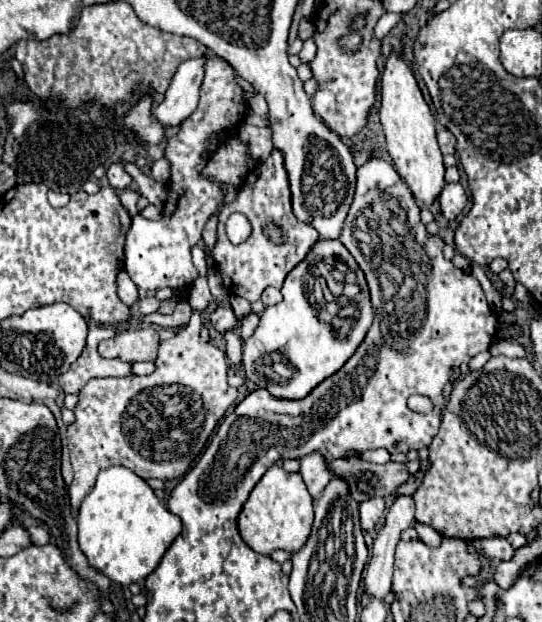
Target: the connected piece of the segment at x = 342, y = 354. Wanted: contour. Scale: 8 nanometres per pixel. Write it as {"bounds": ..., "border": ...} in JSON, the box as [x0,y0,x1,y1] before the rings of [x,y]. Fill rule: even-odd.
{"bounds":[243,239,373,400],"border":[[[320,239],[313,245],[306,256],[309,265],[312,264],[312,257],[316,260],[340,258],[357,274],[358,285],[361,288],[361,294],[357,298],[359,316],[357,316],[355,326],[347,334],[347,338],[339,338],[329,324],[321,322],[319,312],[305,298],[303,276],[307,274],[307,262],[299,262],[287,274],[287,278],[285,278],[285,282],[281,286],[283,300],[279,304],[275,304],[275,306],[265,308],[265,312],[261,314],[261,322],[259,322],[255,334],[247,342],[243,342],[243,366],[245,366],[247,378],[253,380],[259,388],[267,388],[275,398],[285,398],[285,400],[305,398],[319,382],[323,382],[325,378],[335,374],[353,356],[353,352],[363,342],[363,338],[365,338],[365,334],[367,334],[367,330],[371,328],[371,322],[373,322],[373,308],[371,308],[371,302],[369,302],[369,290],[367,290],[367,284],[365,284],[364,273],[350,252],[347,252],[347,248],[339,242],[339,239]],[[271,352],[281,352],[285,356],[285,360],[293,366],[293,380],[265,378],[265,370],[261,368],[261,364],[265,364],[265,354],[269,356]]]}

